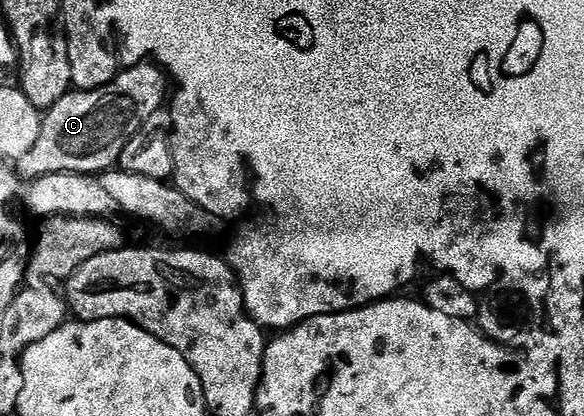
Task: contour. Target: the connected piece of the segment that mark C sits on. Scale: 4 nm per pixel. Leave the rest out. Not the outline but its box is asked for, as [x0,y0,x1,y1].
[18,65,169,180]

